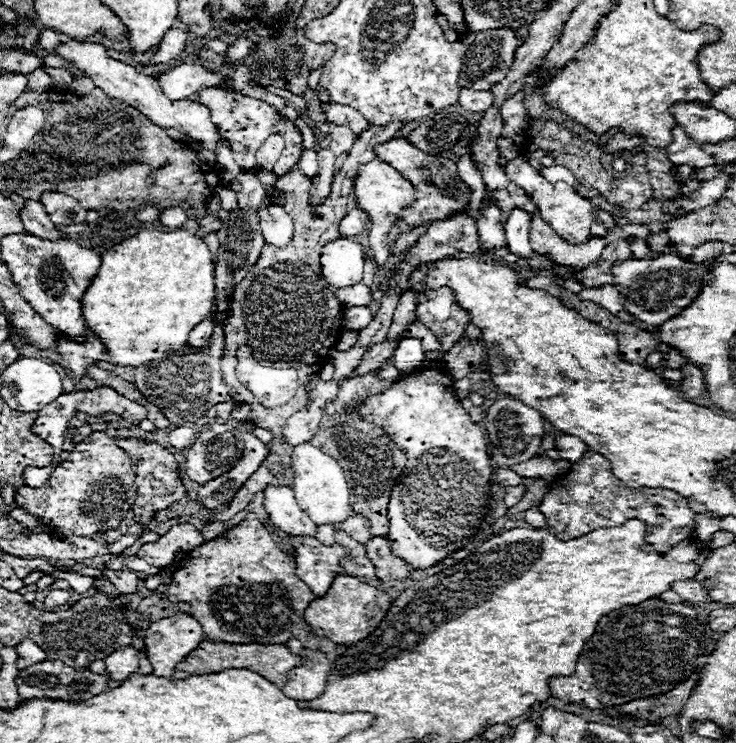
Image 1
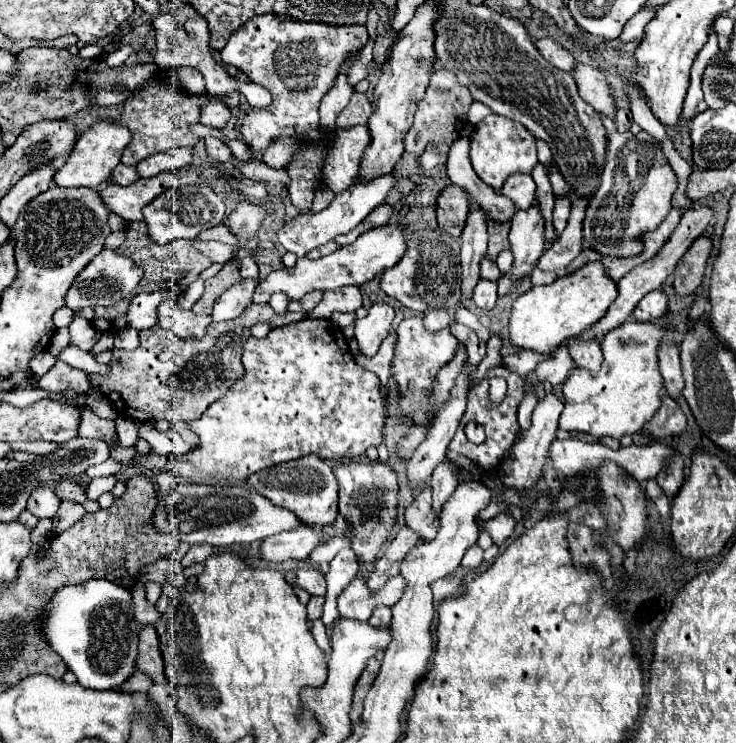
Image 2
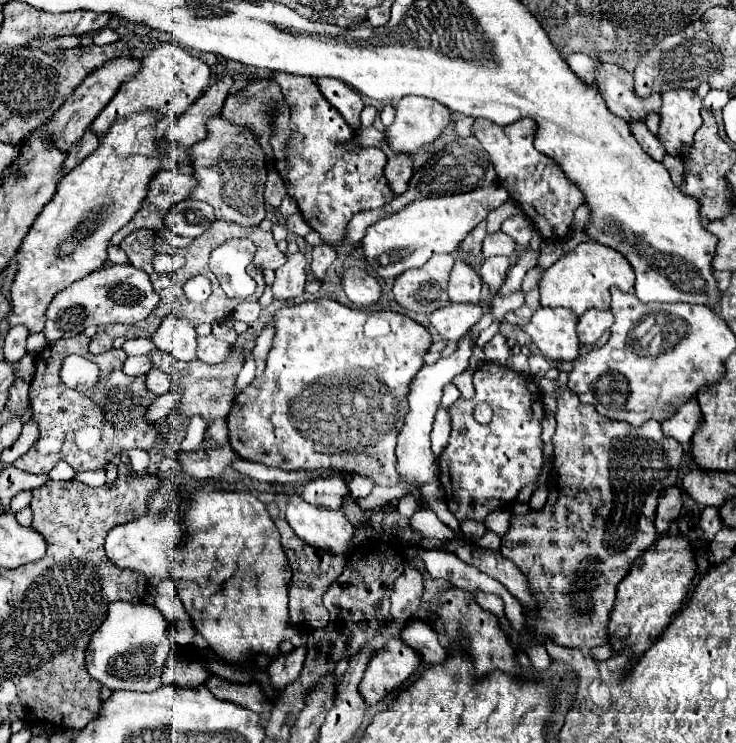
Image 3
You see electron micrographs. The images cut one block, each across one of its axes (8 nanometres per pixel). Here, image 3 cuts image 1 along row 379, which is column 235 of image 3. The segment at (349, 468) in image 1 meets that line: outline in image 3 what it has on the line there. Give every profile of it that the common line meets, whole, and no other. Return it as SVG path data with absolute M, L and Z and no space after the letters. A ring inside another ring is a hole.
M161 350L152 352L150 354L150 360L152 360L152 364L158 364L170 376L173 384L172 388L182 388L184 390L184 396L182 396L182 400L176 406L176 412L180 416L174 416L174 414L168 416L168 424L170 424L168 426L168 432L170 434L176 434L176 432L184 430L186 420L182 420L182 418L190 418L190 416L200 414L200 416L204 416L208 420L208 424L212 424L216 418L228 416L228 410L232 408L234 380L238 376L240 368L242 368L242 356L240 356L238 350L232 350L232 358L228 362L224 362L224 364L220 364L220 366L210 366L206 362L200 362L200 360L196 360L196 362L182 362ZM212 396L218 398L216 404L210 404L210 398Z

